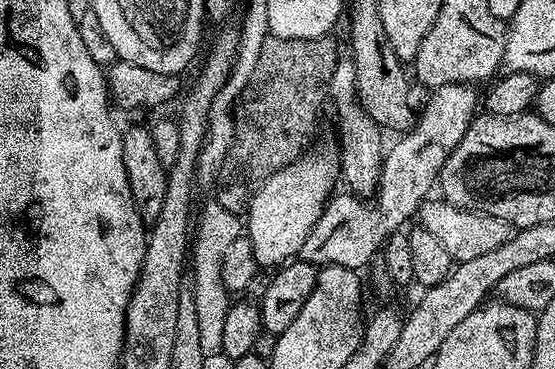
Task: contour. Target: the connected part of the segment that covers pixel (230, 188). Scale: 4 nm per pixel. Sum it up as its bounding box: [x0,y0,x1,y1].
[217,35,341,216]

